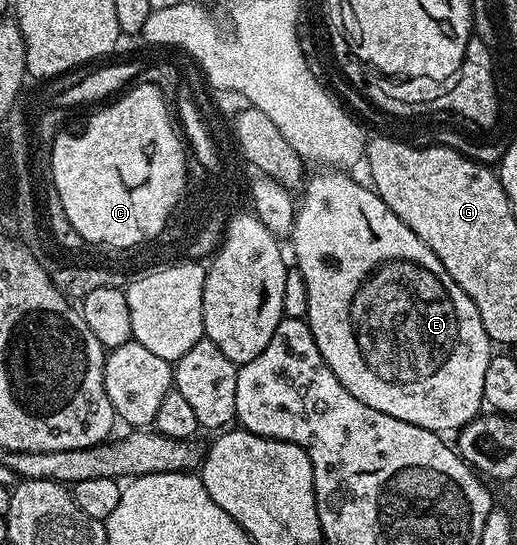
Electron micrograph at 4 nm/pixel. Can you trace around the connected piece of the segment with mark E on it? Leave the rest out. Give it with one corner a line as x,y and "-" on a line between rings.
345,171
317,172
321,173
304,182
291,242
295,267
307,283
305,317
319,355
335,379
367,407
424,429
459,431
482,412
483,375
491,356
491,342
475,303
447,275
435,251
368,184
360,185

